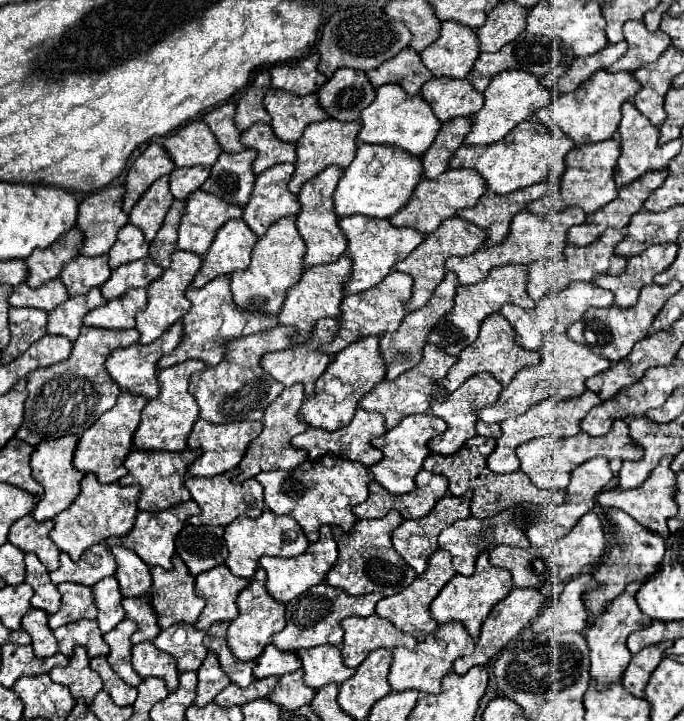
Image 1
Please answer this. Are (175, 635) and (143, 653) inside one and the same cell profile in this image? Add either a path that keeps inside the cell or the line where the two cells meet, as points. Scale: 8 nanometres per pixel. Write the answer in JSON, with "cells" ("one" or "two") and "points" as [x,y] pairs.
{"cells":"two","points":[[152,641],[152,644],[158,650],[167,652],[170,656],[174,657],[179,674]]}

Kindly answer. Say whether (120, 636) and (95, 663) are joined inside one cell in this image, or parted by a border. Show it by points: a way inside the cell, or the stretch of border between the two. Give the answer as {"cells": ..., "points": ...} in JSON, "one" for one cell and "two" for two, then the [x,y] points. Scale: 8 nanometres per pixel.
{"cells":"two","points":[[107,657],[108,664],[112,667],[112,670],[128,686],[137,688]]}

